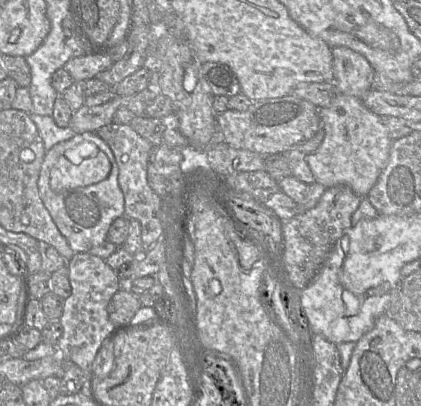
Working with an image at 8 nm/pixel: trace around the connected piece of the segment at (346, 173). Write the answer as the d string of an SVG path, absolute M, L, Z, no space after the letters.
M345 46L332 47L332 55L333 82L338 92L328 107L319 109L325 137L317 150L306 156L306 161L316 183L326 188L345 184L360 197L366 197L388 162L393 140L380 116L362 102L362 95L372 88L374 79L375 71L369 61Z

